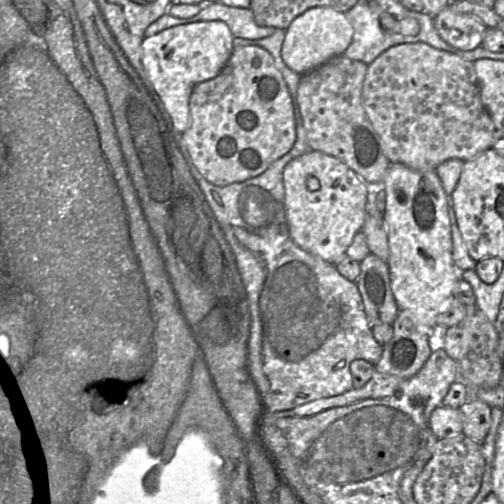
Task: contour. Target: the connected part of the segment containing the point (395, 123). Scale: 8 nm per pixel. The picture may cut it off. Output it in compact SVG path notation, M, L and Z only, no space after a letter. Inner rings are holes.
M423 42L392 46L382 52L367 66L367 71L362 86L362 105L375 132L379 136L383 154L390 163L401 163L417 171L433 171L445 160L457 158L462 161L468 161L492 148L493 133L496 129L488 111L481 101L478 80L473 62L464 60L450 52L438 50Z

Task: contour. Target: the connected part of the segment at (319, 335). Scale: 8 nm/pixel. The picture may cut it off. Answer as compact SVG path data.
M294 106L297 138L292 149L274 161L262 174L243 182L217 186L208 182L192 164L190 171L203 192L215 218L231 246L241 278L267 270L259 307L263 321L262 368L269 389L258 389L265 412L291 410L308 402L337 396L351 389L350 364L363 359L375 365L383 346L374 338L360 292L355 282L345 279L332 263L300 248L291 238L286 218L283 171L294 158L310 150L297 106Z

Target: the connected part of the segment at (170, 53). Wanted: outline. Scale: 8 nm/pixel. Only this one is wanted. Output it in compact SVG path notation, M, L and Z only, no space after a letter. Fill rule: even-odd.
M222 21L174 26L143 39L143 66L148 91L175 131L183 133L189 127L189 101L194 88L222 71L234 51L233 40L229 27Z

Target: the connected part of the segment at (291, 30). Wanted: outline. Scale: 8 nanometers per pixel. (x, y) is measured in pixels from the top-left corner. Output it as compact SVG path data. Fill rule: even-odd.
M313 7L296 17L286 29L281 56L292 71L307 74L335 57L342 56L353 38L345 13L331 7Z

